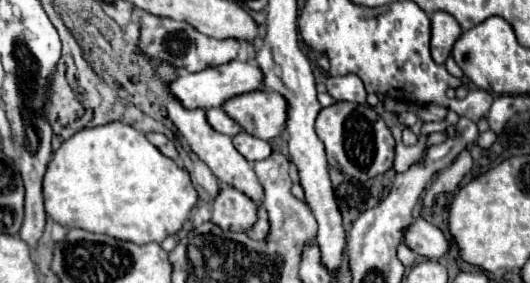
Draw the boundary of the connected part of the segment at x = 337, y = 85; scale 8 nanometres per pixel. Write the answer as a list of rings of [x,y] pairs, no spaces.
[[[344,75],[344,77],[328,77],[326,91],[336,101],[352,101],[352,103],[366,103],[366,89],[360,83],[358,75]]]

